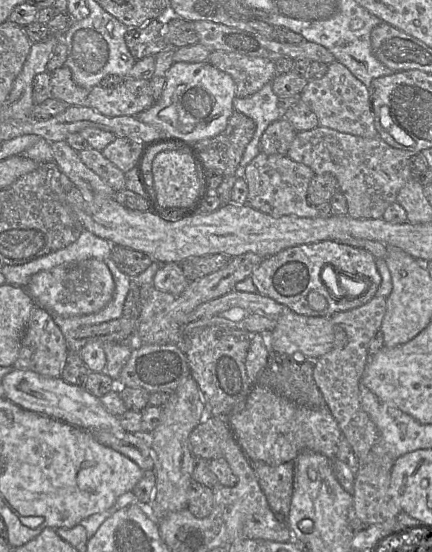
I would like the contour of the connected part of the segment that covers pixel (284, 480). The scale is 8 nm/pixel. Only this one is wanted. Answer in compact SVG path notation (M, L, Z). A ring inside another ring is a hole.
M253 386L246 397L242 409L230 414L226 418L229 429L236 442L245 454L249 465L254 470L261 490L263 491L269 508L276 520L288 527L288 515L293 492L294 459L304 450L309 450L331 459L332 471L343 487L353 496L354 481L359 469L359 463L345 437L343 437L337 421L326 408L308 408L297 405L268 387Z

